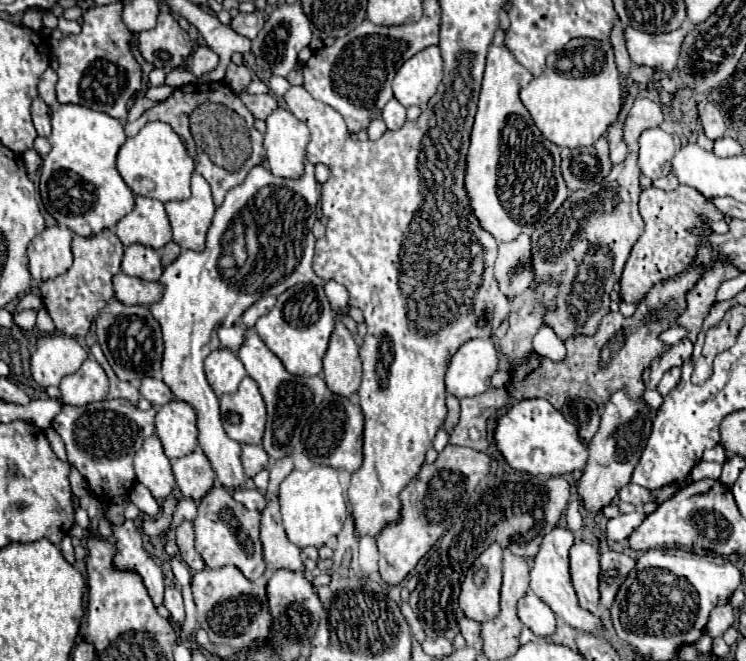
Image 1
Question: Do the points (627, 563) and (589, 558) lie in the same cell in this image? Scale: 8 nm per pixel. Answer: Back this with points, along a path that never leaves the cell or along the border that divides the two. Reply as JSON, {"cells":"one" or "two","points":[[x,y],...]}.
{"cells":"two","points":[[600,606],[600,592],[598,589],[598,579],[600,574],[601,550]]}

